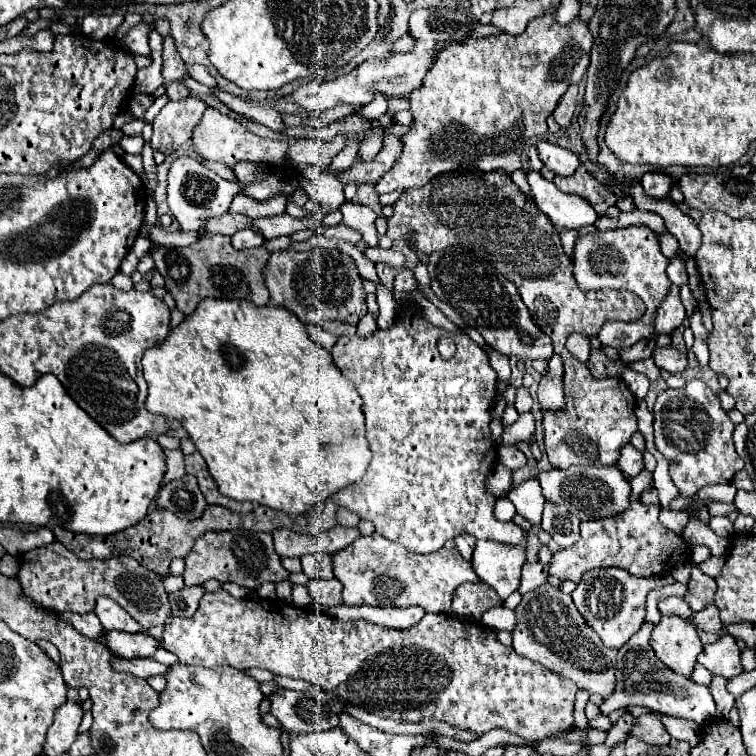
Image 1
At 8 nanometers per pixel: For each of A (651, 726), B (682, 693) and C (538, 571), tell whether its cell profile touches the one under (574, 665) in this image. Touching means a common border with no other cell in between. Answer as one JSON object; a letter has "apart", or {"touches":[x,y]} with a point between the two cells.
{"A":"apart","B":{"touches":[614,675]},"C":{"touches":[535,588]}}

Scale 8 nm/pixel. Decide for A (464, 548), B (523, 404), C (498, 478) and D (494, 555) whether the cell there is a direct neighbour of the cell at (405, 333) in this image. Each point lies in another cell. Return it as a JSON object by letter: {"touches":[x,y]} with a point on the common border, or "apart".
{"A":{"touches":[467,533]},"B":"apart","C":{"touches":[485,480]},"D":{"touches":[500,541]}}

